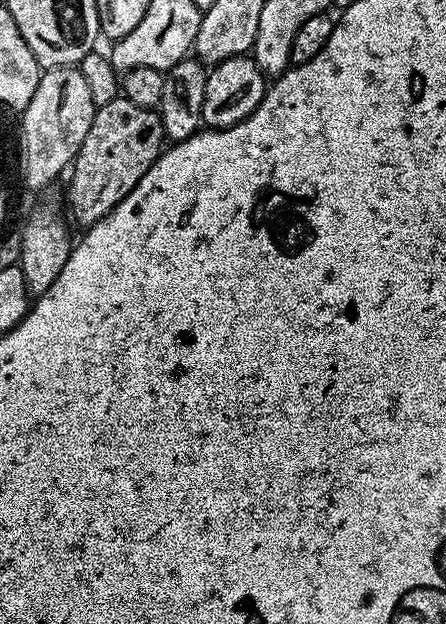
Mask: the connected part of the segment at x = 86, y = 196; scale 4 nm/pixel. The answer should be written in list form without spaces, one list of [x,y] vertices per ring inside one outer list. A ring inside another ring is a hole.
[[[123,98],[99,105],[90,130],[70,165],[72,177],[68,180],[67,215],[71,223],[75,227],[77,224],[80,230],[87,230],[110,214],[110,210],[114,210],[114,206],[142,182],[142,174],[146,174],[160,157],[165,144],[159,111],[134,106],[134,102]]]

